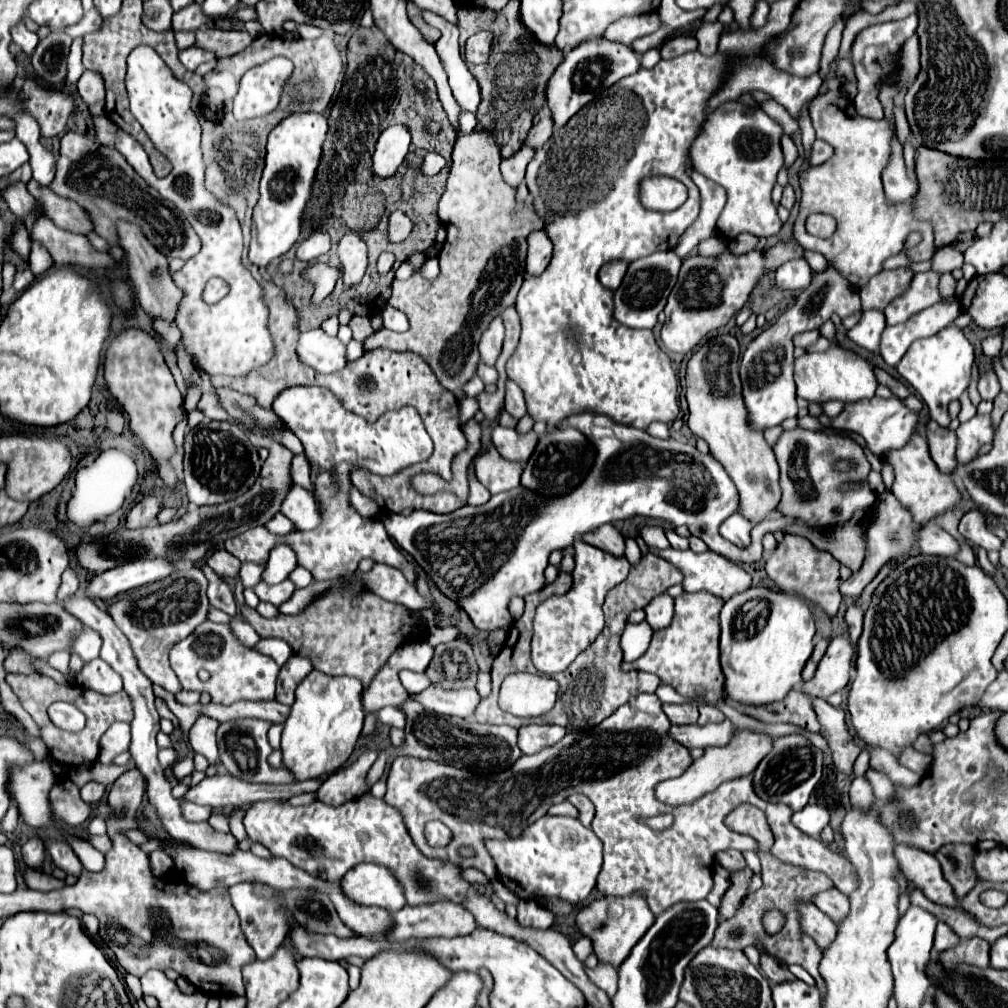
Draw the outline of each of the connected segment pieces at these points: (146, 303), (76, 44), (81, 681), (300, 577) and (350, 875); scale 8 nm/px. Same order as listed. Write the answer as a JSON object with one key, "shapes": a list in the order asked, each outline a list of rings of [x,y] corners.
{"shapes":[[[[119,222],[119,236],[121,236],[121,246],[125,248],[127,254],[127,268],[129,268],[129,276],[131,276],[131,284],[135,290],[135,296],[139,300],[139,306],[149,314],[149,316],[161,316],[165,320],[175,320],[175,312],[177,312],[177,304],[181,300],[181,290],[173,284],[169,270],[167,270],[167,258],[157,252],[157,248],[153,244],[149,244],[145,240],[145,236],[141,234],[141,230],[137,228],[137,224],[129,224],[129,222]]],[[[75,38],[71,44],[71,54],[69,54],[69,74],[67,74],[67,82],[75,84],[79,80],[79,76],[83,74],[83,64],[81,64],[81,38]]],[[[101,658],[87,662],[83,666],[79,678],[75,678],[75,680],[79,686],[95,690],[99,694],[115,694],[115,692],[123,690],[121,676],[109,664],[105,664]]],[[[295,568],[287,578],[289,578],[289,580],[293,580],[293,582],[297,584],[297,588],[309,586],[309,584],[313,582],[313,576],[311,576],[311,574],[309,574],[309,570],[305,570],[305,568]]],[[[357,864],[341,878],[341,890],[361,906],[379,906],[387,912],[401,910],[407,902],[395,876],[377,864]]]]}

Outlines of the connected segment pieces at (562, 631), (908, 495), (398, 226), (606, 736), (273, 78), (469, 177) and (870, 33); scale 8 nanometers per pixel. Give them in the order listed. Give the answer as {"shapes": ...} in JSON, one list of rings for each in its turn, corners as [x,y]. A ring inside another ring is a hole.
{"shapes":[[[[583,540],[573,544],[575,550],[575,568],[573,568],[573,586],[563,596],[551,596],[541,606],[537,606],[533,620],[533,640],[531,640],[531,658],[539,672],[555,674],[565,670],[569,664],[583,652],[603,628],[603,610],[601,604],[605,594],[625,580],[627,560],[615,558]]],[[[915,432],[909,440],[909,444],[905,444],[905,448],[893,450],[893,452],[885,452],[883,460],[887,464],[891,464],[893,474],[895,474],[895,482],[891,492],[895,494],[895,498],[907,506],[913,512],[913,518],[917,524],[927,524],[931,522],[937,514],[955,508],[955,504],[961,500],[959,490],[955,488],[955,484],[951,482],[951,478],[947,474],[941,474],[929,454],[929,444],[927,438],[921,436],[919,432]]],[[[395,210],[389,216],[388,239],[392,243],[400,243],[412,231],[411,220],[401,210]]],[[[639,694],[617,708],[599,726],[569,732],[557,744],[535,752],[533,756],[523,754],[503,772],[503,780],[497,776],[485,780],[469,770],[459,770],[449,764],[399,756],[389,770],[385,802],[401,812],[413,842],[427,858],[439,858],[463,868],[475,866],[495,880],[497,868],[493,856],[489,856],[483,846],[483,840],[515,838],[529,824],[543,818],[551,804],[559,804],[577,792],[585,794],[597,808],[593,832],[603,842],[603,868],[597,876],[597,890],[603,896],[629,896],[639,892],[645,896],[649,910],[655,916],[681,900],[703,900],[711,892],[711,860],[715,852],[727,848],[757,850],[757,842],[751,836],[737,834],[725,826],[725,816],[739,804],[753,804],[767,816],[769,828],[775,836],[771,852],[779,860],[807,870],[825,872],[843,894],[857,888],[857,872],[853,872],[851,862],[829,850],[819,838],[811,838],[797,830],[791,822],[791,808],[761,800],[753,792],[751,776],[729,780],[689,806],[669,806],[659,802],[653,794],[655,784],[681,776],[693,762],[687,748],[669,738],[669,726],[671,722],[663,712],[663,702],[657,694]],[[657,814],[673,814],[671,828],[655,832],[637,822],[639,816],[649,818]],[[431,820],[441,820],[455,834],[453,842],[445,848],[431,848],[427,844],[425,824]],[[461,846],[471,846],[475,854],[463,858],[459,854]]],[[[273,58],[261,66],[255,66],[239,88],[239,100],[233,108],[235,118],[249,120],[275,110],[291,72],[293,64],[287,58]]],[[[477,132],[469,136],[461,136],[455,142],[453,156],[451,156],[451,170],[447,176],[447,184],[443,190],[443,196],[439,200],[439,218],[445,222],[447,238],[443,242],[443,248],[439,252],[441,262],[441,274],[435,280],[425,280],[421,276],[421,262],[419,254],[409,256],[407,260],[413,264],[415,272],[411,278],[399,282],[393,282],[393,294],[391,294],[391,306],[405,312],[409,319],[409,332],[396,333],[382,328],[374,332],[370,325],[370,319],[366,316],[354,315],[349,322],[353,339],[363,342],[365,350],[373,348],[389,348],[395,352],[417,352],[425,358],[425,362],[435,372],[437,380],[455,394],[455,398],[463,400],[463,386],[475,376],[477,364],[479,364],[479,350],[477,342],[483,334],[483,330],[489,326],[489,322],[499,316],[507,306],[515,304],[515,296],[521,288],[523,276],[525,276],[525,238],[543,228],[541,218],[533,212],[531,204],[517,204],[515,202],[515,188],[503,182],[499,172],[499,148],[493,142],[491,132]]],[[[917,14],[907,16],[903,20],[893,20],[893,22],[883,22],[883,24],[875,24],[869,28],[863,28],[851,48],[851,62],[855,68],[855,76],[859,80],[859,94],[853,99],[855,110],[859,116],[865,118],[883,118],[883,106],[877,100],[877,80],[885,80],[889,78],[889,72],[893,74],[897,70],[895,62],[877,62],[877,48],[885,50],[885,52],[895,52],[909,36],[915,34],[917,30]]]]}

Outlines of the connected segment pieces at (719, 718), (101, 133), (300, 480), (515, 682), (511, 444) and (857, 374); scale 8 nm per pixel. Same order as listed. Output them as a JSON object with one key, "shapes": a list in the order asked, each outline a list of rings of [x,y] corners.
{"shapes":[[[[701,704],[699,706],[699,712],[701,712],[701,716],[699,716],[699,724],[703,726],[703,724],[709,724],[709,722],[723,722],[723,712],[719,712],[715,706],[705,706],[705,704]]],[[[91,116],[95,128],[95,142],[103,146],[115,144],[115,124],[107,116]]],[[[295,454],[291,458],[291,466],[289,466],[289,476],[293,480],[293,484],[305,486],[305,490],[309,490],[312,494],[315,493],[315,487],[310,478],[310,466],[307,466],[307,460],[303,454]]],[[[511,674],[503,680],[499,706],[513,716],[547,714],[557,700],[557,681],[539,674]]],[[[497,426],[491,438],[493,446],[503,458],[519,462],[533,454],[533,448],[537,446],[539,440],[539,436],[533,430],[529,430],[527,434],[519,434],[515,428],[505,428],[505,426]]],[[[831,346],[827,352],[804,354],[797,358],[795,384],[797,396],[875,396],[877,390],[873,366],[865,358],[837,346]]]]}

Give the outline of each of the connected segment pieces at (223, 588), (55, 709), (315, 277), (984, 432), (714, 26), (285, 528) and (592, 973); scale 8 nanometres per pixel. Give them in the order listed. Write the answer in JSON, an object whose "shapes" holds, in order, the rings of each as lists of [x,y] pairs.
{"shapes":[[[[201,564],[201,570],[203,570],[203,574],[205,574],[207,580],[209,580],[209,588],[207,588],[209,604],[211,604],[213,608],[219,608],[219,610],[227,612],[229,616],[235,616],[235,614],[237,614],[237,604],[235,604],[231,586],[229,586],[223,578],[219,578],[207,564]]],[[[53,704],[49,708],[49,718],[59,728],[67,728],[69,732],[77,732],[85,726],[85,716],[71,704]]],[[[313,262],[303,270],[301,276],[303,276],[305,282],[309,282],[313,286],[313,304],[319,304],[333,292],[339,270],[327,266],[323,262]]],[[[973,416],[971,420],[959,424],[957,428],[957,462],[969,464],[969,460],[975,460],[979,448],[993,440],[993,428],[991,428],[991,416]]],[[[719,20],[715,22],[705,22],[701,24],[701,28],[697,30],[697,40],[699,40],[699,52],[705,56],[711,56],[717,52],[717,44],[719,44],[719,36],[725,30],[725,24],[721,24]]],[[[281,512],[277,516],[273,516],[273,520],[267,524],[267,530],[273,532],[273,534],[287,534],[287,532],[293,532],[295,526],[289,518],[285,518]]],[[[597,964],[595,968],[585,968],[589,980],[593,980],[593,984],[597,984],[597,988],[605,990],[609,998],[613,998],[613,994],[617,992],[617,970],[609,964]]]]}

